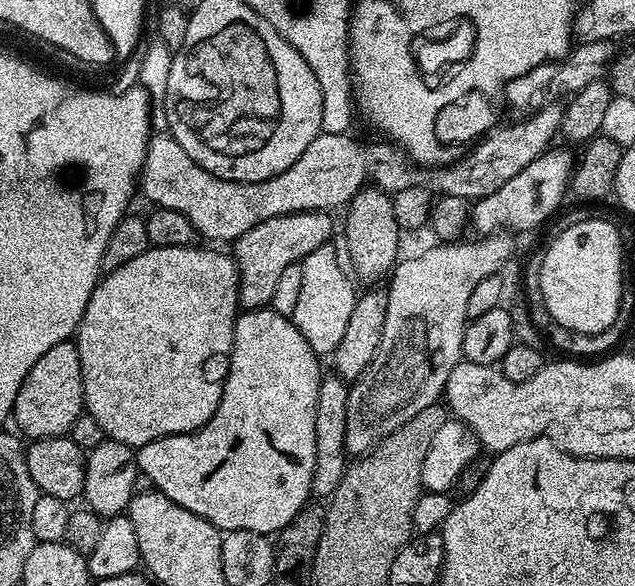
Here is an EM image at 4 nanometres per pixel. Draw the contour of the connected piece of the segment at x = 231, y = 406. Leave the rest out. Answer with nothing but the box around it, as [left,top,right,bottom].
[136,306,323,534]

